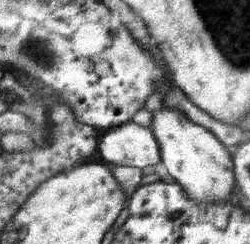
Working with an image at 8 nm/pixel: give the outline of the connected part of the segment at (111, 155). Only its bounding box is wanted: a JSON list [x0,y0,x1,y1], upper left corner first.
[97,121,161,169]

